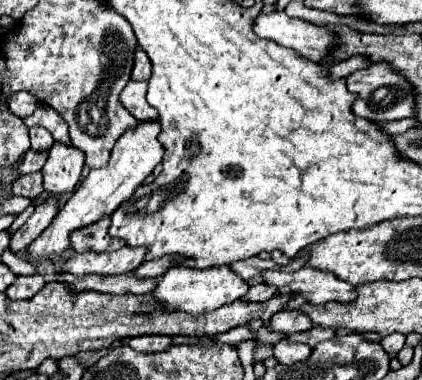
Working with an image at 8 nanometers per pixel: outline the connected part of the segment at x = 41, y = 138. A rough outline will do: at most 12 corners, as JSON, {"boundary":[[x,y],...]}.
{"boundary":[[31,128],[31,150],[47,152],[53,136],[43,128]]}

